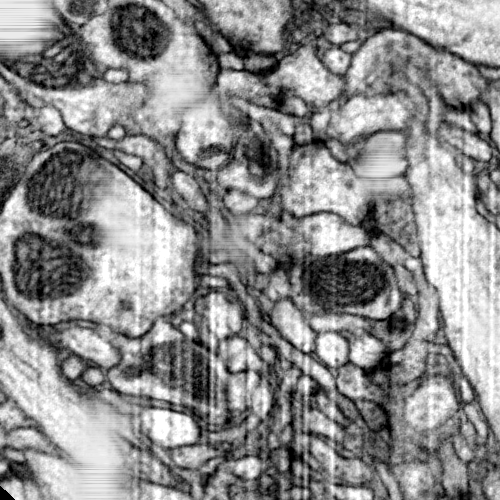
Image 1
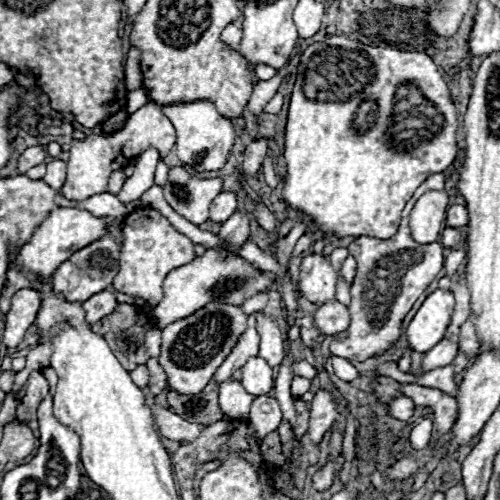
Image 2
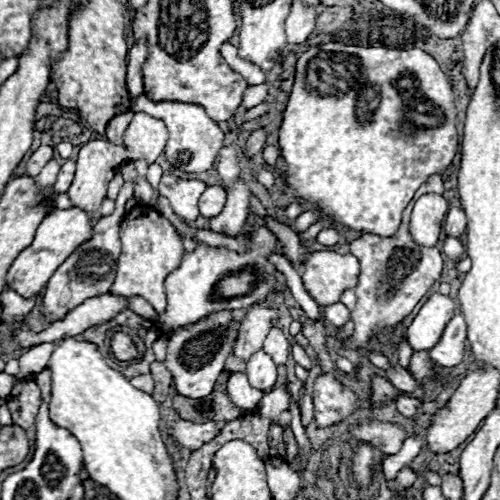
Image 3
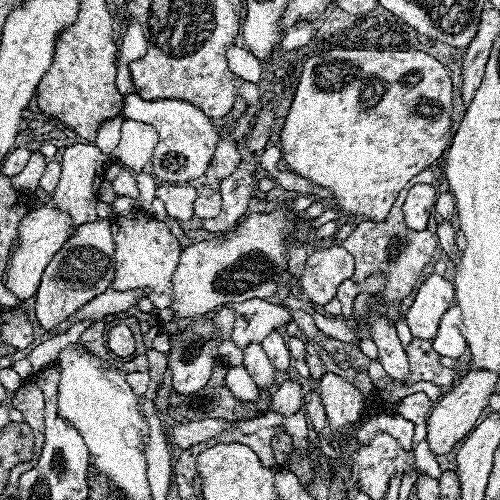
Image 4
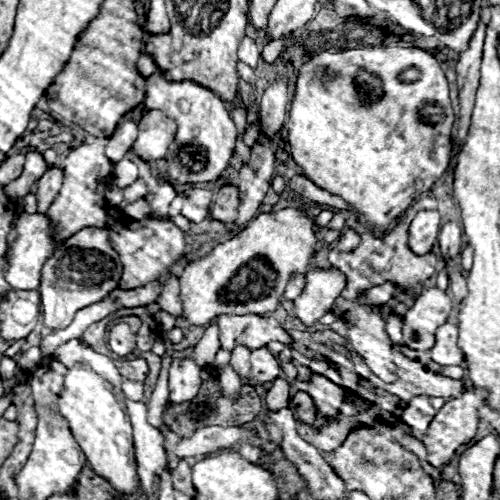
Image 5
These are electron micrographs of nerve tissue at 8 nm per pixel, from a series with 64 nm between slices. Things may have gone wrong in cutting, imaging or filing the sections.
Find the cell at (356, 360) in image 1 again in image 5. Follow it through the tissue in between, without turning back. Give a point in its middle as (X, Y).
(232, 386)

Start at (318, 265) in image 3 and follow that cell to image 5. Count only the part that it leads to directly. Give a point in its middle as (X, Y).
(322, 287)

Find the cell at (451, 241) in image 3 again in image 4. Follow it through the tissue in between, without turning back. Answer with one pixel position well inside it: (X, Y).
(446, 235)

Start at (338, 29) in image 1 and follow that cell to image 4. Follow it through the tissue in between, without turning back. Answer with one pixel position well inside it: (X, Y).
(17, 162)

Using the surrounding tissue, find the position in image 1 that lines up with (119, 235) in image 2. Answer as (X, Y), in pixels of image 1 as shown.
(334, 149)

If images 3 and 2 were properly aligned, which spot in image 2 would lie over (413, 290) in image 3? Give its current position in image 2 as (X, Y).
(413, 283)

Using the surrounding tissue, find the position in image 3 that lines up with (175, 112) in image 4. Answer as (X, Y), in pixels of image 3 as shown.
(180, 110)

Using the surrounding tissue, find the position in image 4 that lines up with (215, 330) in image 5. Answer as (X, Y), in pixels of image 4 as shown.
(222, 316)

